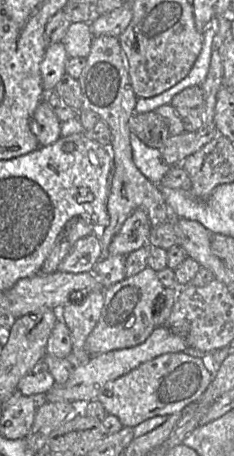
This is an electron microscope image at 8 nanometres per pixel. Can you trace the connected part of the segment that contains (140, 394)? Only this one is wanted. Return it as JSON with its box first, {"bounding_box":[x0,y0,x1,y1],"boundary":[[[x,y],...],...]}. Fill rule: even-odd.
{"bounding_box":[97,352,213,427],"boundary":[[[185,352],[167,353],[107,383],[97,400],[108,414],[118,417],[124,427],[135,427],[158,415],[181,412],[206,391],[212,380],[213,374],[205,367],[202,358]]]}

